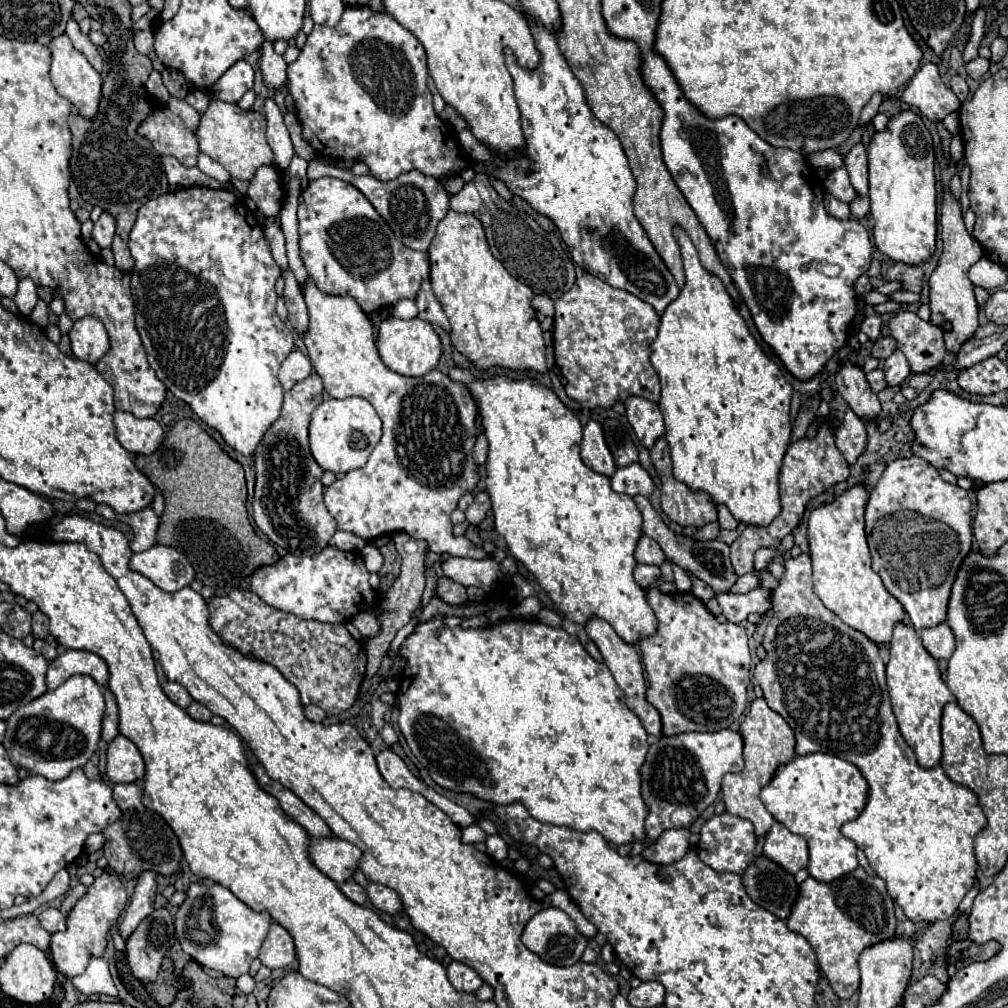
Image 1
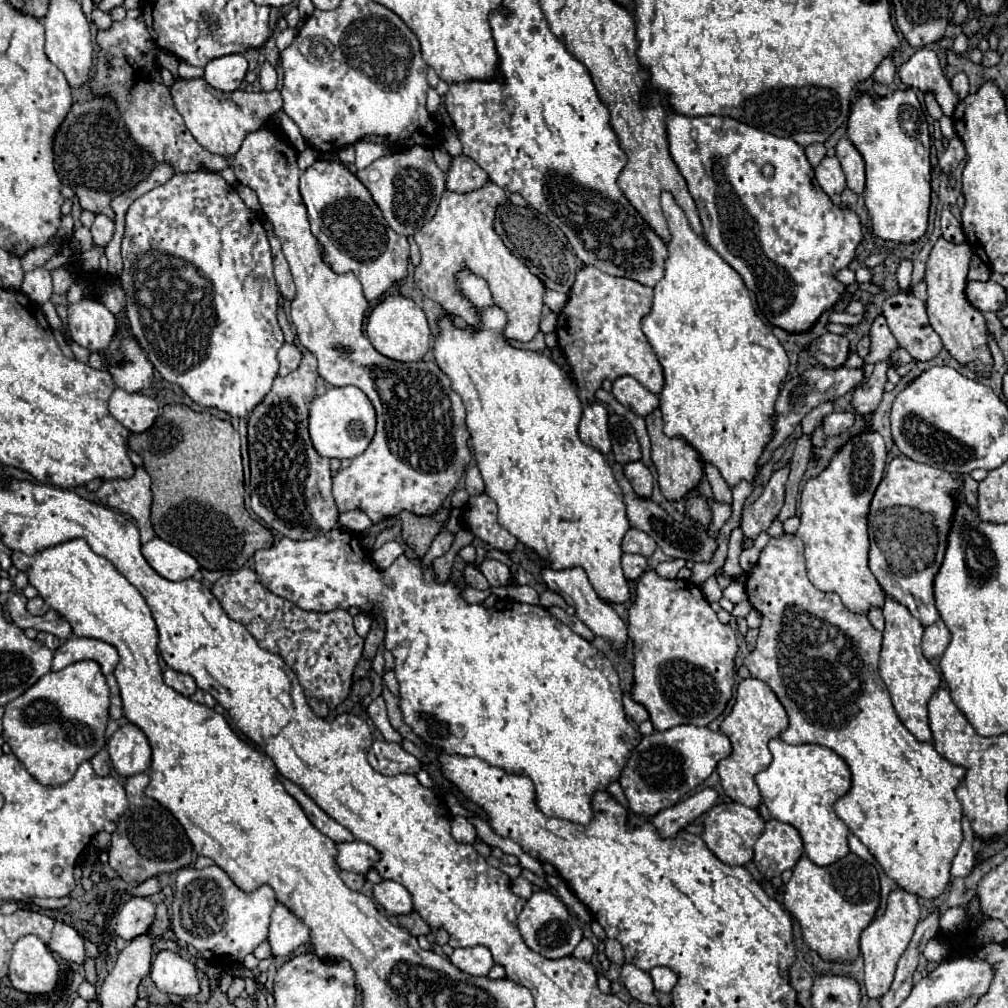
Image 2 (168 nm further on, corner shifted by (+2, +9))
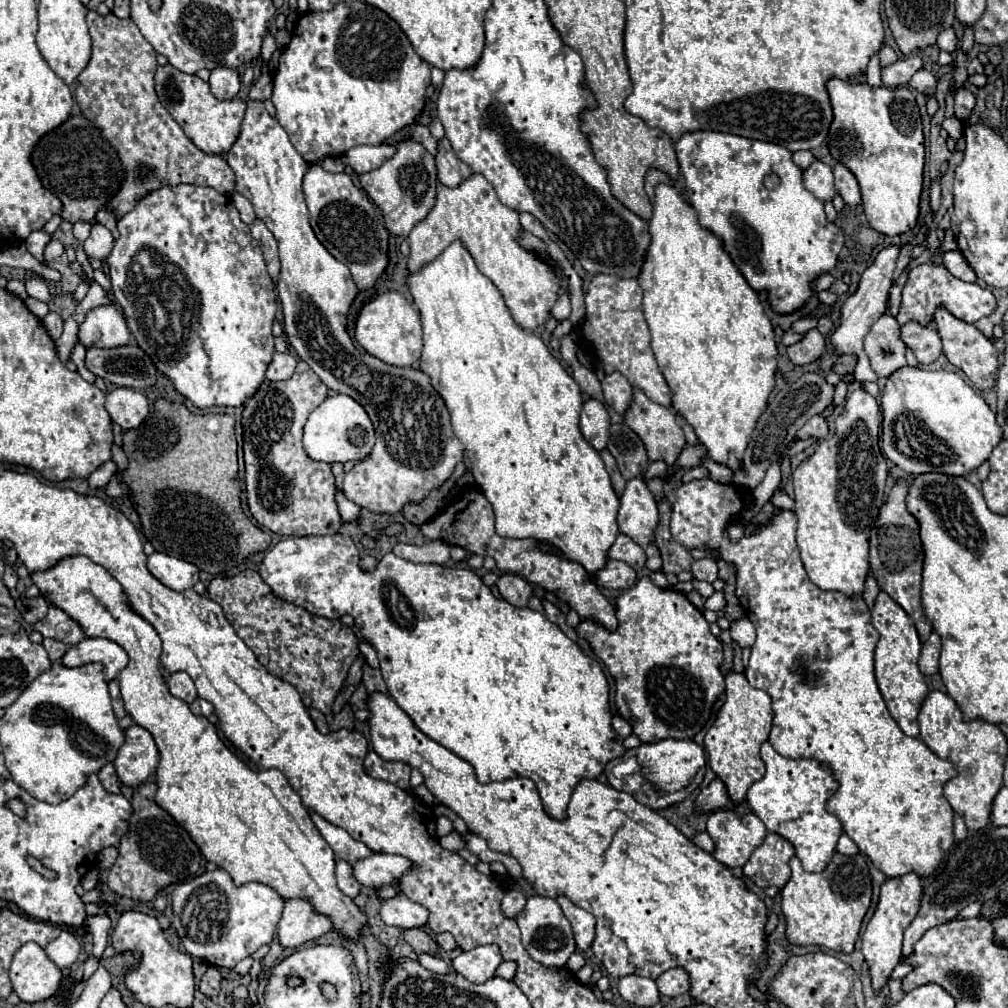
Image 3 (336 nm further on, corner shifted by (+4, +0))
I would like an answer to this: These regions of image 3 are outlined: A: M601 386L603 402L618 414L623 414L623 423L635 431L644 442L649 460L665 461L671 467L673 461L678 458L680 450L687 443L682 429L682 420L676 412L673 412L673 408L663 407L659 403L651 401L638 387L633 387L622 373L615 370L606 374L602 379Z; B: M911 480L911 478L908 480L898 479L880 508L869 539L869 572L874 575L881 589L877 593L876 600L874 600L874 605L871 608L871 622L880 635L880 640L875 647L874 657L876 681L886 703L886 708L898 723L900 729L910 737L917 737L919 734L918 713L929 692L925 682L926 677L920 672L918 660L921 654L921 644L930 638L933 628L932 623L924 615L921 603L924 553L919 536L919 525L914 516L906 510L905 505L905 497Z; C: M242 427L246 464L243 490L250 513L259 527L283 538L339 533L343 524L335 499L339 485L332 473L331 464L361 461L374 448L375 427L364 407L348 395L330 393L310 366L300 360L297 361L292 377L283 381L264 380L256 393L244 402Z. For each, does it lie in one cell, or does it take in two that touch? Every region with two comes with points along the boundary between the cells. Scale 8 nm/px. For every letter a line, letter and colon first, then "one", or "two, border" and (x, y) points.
A: two, border (633, 387), (631, 401), (627, 409), (622, 413)
B: two, border (881, 590), (910, 617), (921, 643)
C: two, border (330, 393), (307, 416), (302, 427), (305, 452), (315, 460), (330, 464)

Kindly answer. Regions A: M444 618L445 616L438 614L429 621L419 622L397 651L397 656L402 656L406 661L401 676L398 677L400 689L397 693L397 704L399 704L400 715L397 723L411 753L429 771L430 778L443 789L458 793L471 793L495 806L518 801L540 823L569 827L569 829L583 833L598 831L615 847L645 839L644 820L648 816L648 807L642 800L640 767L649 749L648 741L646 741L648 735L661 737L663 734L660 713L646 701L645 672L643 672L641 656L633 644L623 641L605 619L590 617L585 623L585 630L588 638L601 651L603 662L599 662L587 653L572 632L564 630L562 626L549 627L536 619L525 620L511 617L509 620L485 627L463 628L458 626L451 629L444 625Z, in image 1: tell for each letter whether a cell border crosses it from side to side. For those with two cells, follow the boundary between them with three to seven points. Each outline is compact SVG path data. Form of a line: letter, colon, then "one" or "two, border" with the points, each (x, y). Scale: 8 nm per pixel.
A: two, border (603, 661), (611, 672), (616, 684), (623, 692), (625, 704), (648, 734)

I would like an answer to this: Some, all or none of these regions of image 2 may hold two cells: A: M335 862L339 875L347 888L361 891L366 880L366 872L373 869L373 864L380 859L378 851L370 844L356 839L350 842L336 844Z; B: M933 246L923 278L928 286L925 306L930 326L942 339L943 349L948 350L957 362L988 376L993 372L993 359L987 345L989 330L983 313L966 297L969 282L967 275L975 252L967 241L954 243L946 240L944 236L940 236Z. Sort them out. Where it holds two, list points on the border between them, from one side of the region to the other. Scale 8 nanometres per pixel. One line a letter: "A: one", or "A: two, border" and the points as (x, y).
A: two, border (339, 871), (346, 869), (365, 874)
B: one

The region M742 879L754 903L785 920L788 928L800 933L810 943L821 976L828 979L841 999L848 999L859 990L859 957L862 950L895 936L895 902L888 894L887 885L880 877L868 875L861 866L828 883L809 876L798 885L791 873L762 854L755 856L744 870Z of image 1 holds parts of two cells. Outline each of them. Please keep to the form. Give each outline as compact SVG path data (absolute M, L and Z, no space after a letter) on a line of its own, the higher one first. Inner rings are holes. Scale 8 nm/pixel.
M762 854L755 856L751 865L744 870L742 879L754 903L781 920L788 920L799 897L799 885L791 873Z
M858 866L847 875L822 883L809 876L799 885L799 897L791 909L786 925L800 933L812 946L821 976L828 979L833 991L848 999L859 990L862 950L895 936L897 919L887 885L878 876L870 876Z

